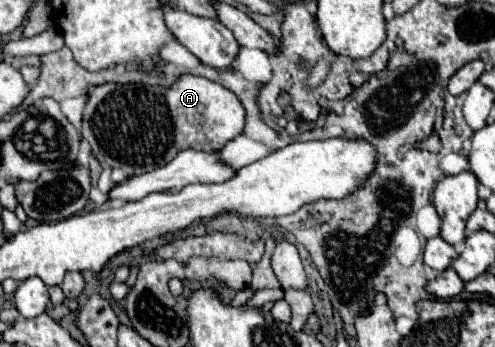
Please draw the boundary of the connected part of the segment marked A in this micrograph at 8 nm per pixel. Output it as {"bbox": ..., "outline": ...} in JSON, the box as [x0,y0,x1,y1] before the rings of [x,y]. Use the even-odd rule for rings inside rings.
{"bbox":[81,74,245,176],"outline":[[[181,74],[171,86],[151,86],[151,84],[115,84],[107,82],[97,88],[89,88],[87,104],[83,110],[81,136],[91,144],[93,156],[111,168],[121,168],[129,176],[155,170],[169,164],[179,150],[193,148],[201,152],[215,152],[225,142],[241,134],[245,124],[245,110],[239,98],[217,82],[203,76]]]}

